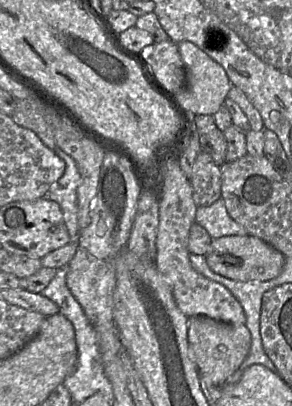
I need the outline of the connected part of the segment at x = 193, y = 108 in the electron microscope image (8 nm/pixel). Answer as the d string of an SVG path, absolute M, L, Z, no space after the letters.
M182 41L177 44L185 67L186 81L181 90L170 92L176 102L190 115L190 118L196 114L213 116L224 106L231 88L231 81L224 68L195 44L190 41Z

